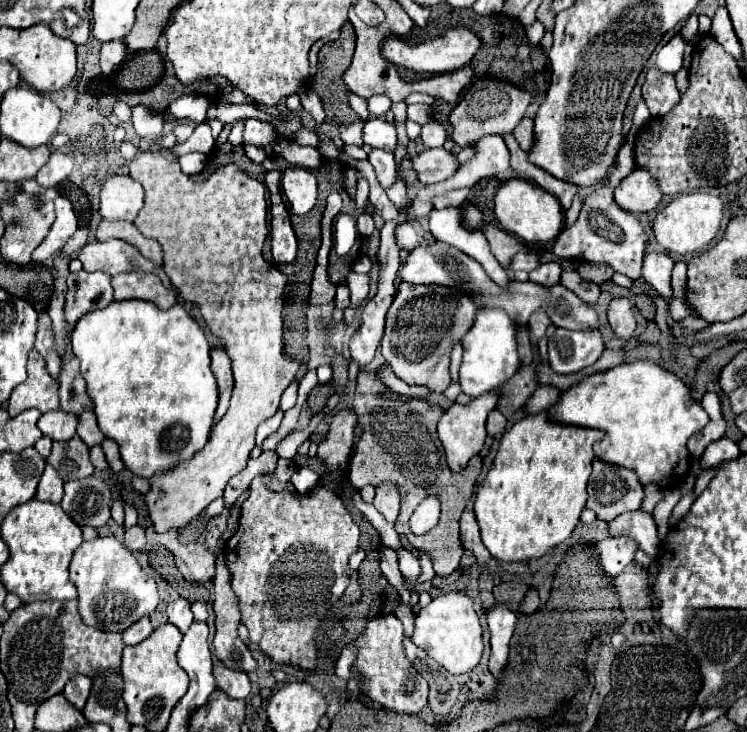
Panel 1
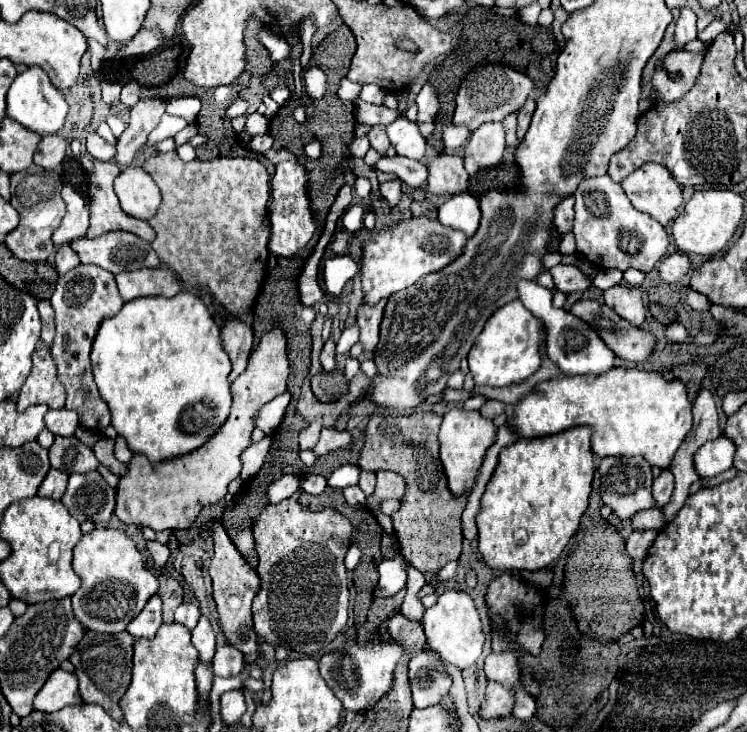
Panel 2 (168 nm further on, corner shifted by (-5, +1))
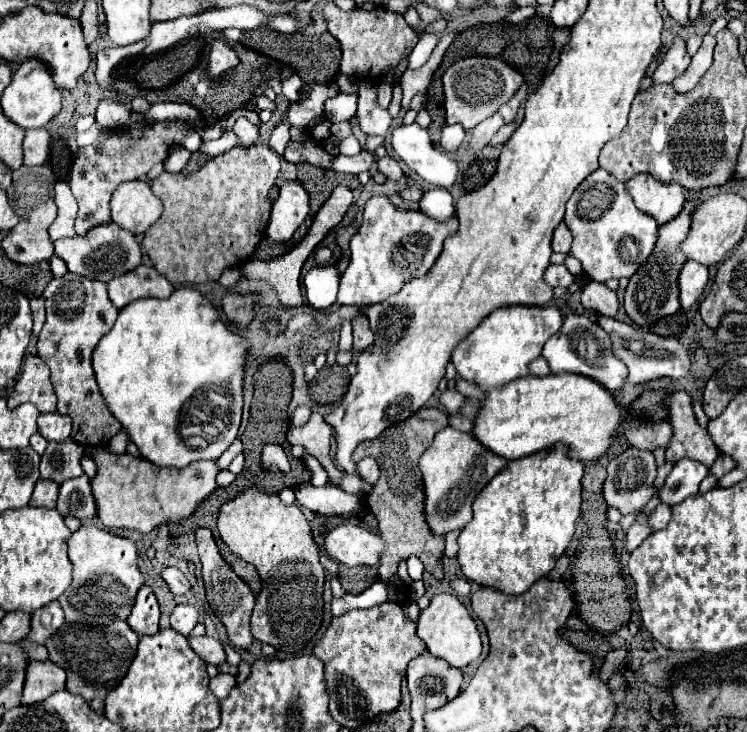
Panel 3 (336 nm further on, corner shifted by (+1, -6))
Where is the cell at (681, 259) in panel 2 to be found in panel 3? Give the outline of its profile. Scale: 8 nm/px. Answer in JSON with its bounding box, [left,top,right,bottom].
[678,260,708,308]

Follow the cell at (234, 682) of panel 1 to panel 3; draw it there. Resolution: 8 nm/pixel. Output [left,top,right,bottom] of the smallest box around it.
[188,636,226,668]

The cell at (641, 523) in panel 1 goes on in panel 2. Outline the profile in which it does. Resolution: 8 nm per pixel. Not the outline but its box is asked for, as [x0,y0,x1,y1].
[630,507,666,531]

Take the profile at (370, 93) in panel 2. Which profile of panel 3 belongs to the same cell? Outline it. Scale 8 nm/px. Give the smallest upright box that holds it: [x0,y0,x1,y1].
[326,94,358,122]

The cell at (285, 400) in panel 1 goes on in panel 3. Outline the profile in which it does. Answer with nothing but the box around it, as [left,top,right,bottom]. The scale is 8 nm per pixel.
[92,288,248,468]

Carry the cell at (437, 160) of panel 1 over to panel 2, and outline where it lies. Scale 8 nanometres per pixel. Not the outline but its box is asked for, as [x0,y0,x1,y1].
[374,155,426,187]

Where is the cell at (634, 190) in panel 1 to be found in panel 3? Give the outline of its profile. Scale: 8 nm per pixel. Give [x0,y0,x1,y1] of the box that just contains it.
[626,172,686,226]

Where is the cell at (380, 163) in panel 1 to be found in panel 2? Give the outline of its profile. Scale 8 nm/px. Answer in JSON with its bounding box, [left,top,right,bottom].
[368,125,390,155]

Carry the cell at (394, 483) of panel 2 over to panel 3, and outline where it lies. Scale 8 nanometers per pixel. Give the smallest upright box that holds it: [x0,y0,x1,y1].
[358,458,380,484]

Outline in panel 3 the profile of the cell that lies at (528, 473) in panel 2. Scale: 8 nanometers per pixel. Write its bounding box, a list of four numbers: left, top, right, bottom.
[458,444,584,594]

